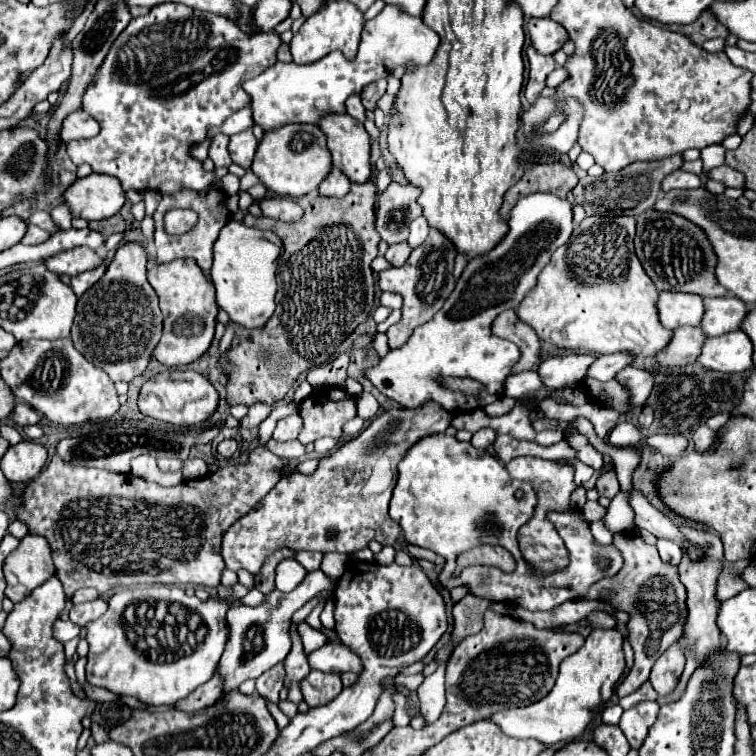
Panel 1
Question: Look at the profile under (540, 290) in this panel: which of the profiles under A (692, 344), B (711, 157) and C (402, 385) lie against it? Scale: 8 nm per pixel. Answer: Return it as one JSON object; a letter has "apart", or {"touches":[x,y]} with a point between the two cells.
{"A":{"touches":[662,350]},"B":"apart","C":{"touches":[545,266]}}

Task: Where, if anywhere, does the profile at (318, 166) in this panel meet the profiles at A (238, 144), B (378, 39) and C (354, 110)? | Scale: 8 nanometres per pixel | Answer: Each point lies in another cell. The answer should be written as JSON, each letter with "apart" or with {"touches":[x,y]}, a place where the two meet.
{"A":{"touches":[254,156]},"B":{"touches":[291,123]},"C":"apart"}

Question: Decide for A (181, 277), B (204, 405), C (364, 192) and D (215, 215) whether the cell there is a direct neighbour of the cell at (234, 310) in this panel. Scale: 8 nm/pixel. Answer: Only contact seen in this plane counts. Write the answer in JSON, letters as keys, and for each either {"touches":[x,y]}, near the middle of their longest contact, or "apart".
{"A":{"touches":[214,294]},"B":"apart","C":{"touches":[276,284]},"D":{"touches":[213,246]}}

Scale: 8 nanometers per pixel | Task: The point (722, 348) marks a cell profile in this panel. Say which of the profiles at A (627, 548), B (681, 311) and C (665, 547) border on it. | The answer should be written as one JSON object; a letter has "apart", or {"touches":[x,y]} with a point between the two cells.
{"A":"apart","B":"apart","C":"apart"}

